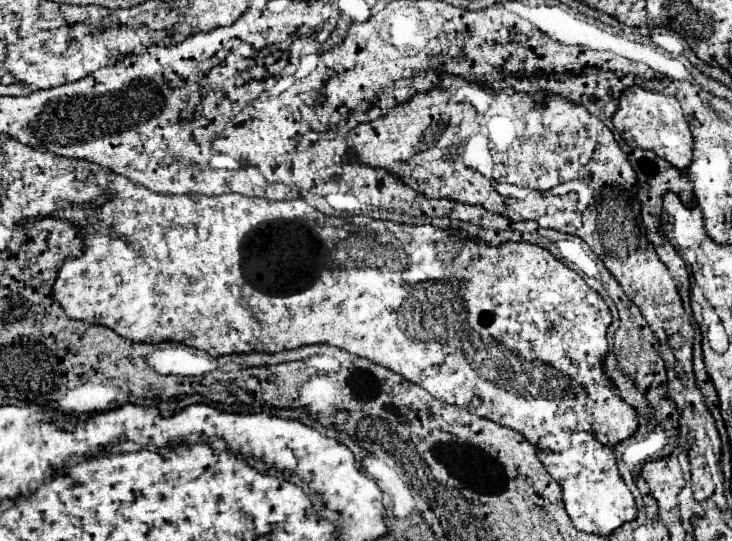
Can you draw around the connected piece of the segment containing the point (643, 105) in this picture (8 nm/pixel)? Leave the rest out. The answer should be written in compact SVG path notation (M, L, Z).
M639 85L627 87L619 97L619 106L613 113L611 121L627 145L651 149L679 171L683 171L691 165L691 147L693 147L691 131L683 117L681 105L673 97L665 97L661 93L647 91Z

